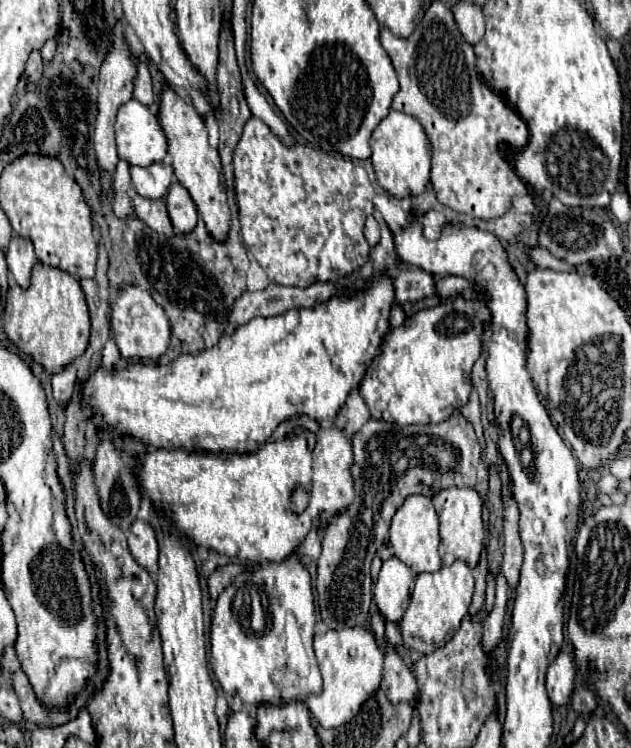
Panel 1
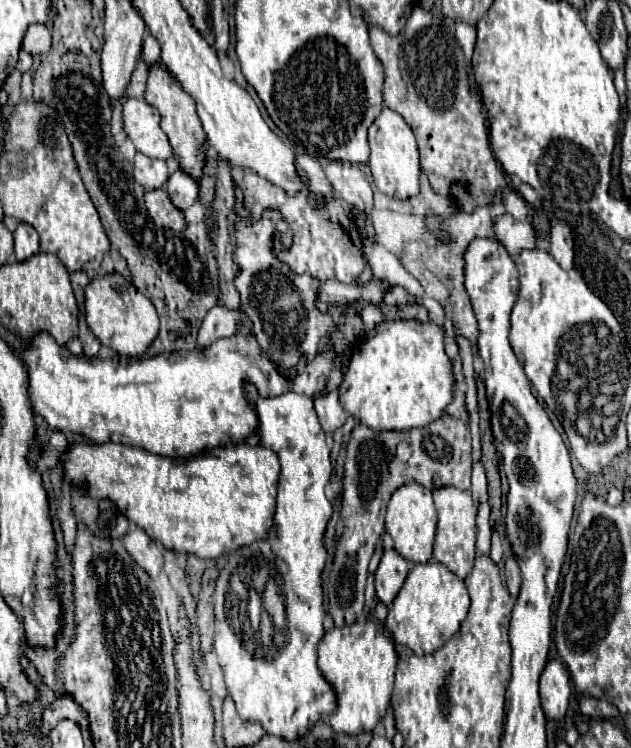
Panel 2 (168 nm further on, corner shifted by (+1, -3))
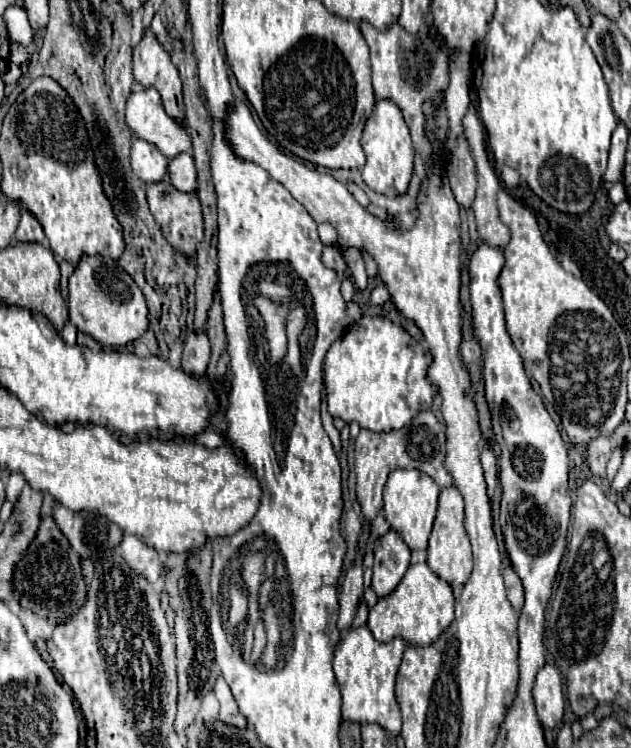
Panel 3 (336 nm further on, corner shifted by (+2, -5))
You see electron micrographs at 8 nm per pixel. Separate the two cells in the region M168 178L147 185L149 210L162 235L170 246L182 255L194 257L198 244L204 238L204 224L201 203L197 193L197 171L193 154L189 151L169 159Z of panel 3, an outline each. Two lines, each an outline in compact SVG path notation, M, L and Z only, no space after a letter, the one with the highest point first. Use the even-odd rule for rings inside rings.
M189 151L169 159L168 181L178 190L186 193L197 191L197 171L193 154Z
M166 179L147 185L145 195L152 217L170 246L182 255L194 257L198 244L204 238L203 213L197 191L182 192Z

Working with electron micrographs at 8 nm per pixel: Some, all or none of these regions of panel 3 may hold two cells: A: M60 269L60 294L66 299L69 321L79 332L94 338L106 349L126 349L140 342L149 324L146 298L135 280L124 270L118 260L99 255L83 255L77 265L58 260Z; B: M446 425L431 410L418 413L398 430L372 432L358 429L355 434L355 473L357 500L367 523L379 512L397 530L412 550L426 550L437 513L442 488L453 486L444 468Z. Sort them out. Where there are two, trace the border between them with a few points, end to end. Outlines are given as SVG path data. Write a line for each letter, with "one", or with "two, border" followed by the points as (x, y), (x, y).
A: two, border (75, 265), (67, 278), (66, 299)
B: two, border (440, 489), (427, 473), (419, 469), (393, 469), (387, 475), (383, 485), (382, 510)

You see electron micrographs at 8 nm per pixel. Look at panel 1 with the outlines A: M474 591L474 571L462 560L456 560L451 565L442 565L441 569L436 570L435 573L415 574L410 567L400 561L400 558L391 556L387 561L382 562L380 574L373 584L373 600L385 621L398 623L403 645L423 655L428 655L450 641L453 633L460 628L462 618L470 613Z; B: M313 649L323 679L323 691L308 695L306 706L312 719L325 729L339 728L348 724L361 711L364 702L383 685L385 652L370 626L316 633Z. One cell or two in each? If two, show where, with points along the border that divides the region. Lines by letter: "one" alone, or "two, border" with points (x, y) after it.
A: two, border (415, 574), (407, 607), (399, 618), (398, 623)
B: one

